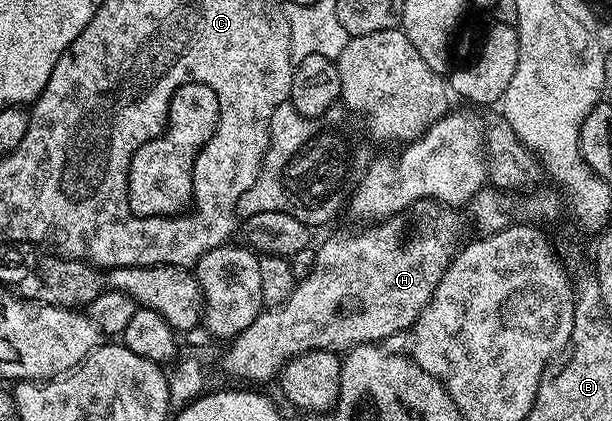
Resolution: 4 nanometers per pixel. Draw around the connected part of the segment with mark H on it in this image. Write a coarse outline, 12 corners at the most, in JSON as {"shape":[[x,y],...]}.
{"shape":[[418,200],[317,245],[229,343],[247,385],[413,329],[462,236]]}

